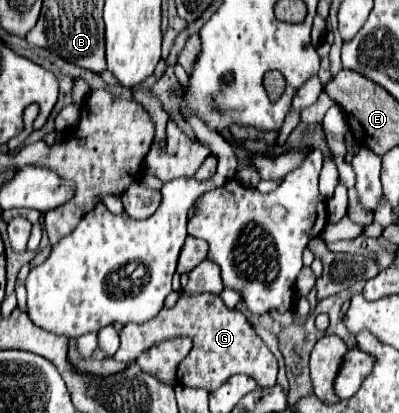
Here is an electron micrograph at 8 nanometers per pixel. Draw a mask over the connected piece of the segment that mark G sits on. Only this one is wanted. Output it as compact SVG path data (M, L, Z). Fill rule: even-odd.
M212 293L180 295L178 303L172 309L164 307L152 321L146 321L144 325L124 325L124 329L120 331L120 347L114 359L130 365L150 347L174 337L192 339L190 353L178 365L178 383L184 387L216 391L226 379L238 373L252 377L262 387L272 387L276 383L278 363L270 349L264 345L264 341L258 337L244 315L240 315L236 309L228 309L222 299Z

